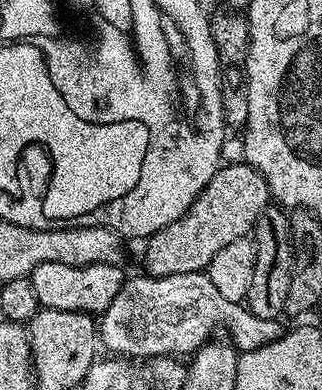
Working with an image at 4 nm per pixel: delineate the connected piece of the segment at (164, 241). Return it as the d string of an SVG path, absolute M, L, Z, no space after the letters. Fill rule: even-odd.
M245 160L226 165L219 165L212 180L208 180L200 196L196 196L180 220L172 220L172 224L145 239L145 273L149 277L163 278L205 271L212 256L216 256L220 248L228 248L232 240L247 237L253 231L256 220L260 220L267 206L271 205L270 189L259 170Z

